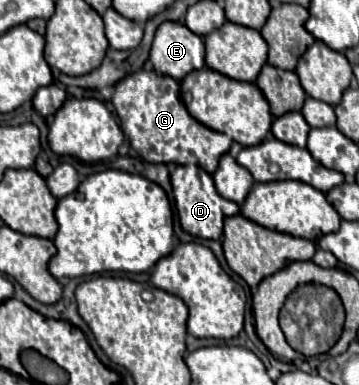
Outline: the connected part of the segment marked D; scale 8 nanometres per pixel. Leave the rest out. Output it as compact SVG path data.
M193 164L175 166L171 172L171 184L173 184L173 198L175 198L179 222L185 232L189 232L197 238L219 240L223 236L223 220L239 214L239 204L219 196L211 174L199 166L193 166Z

